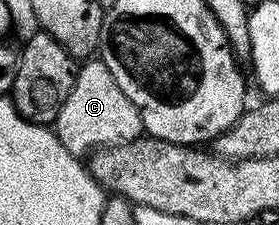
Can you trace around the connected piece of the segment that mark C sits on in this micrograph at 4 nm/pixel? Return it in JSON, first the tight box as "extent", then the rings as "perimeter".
{"extent":[52,60,143,156],"perimeter":[[[86,60],[79,65],[76,84],[72,84],[72,92],[68,92],[68,100],[64,100],[64,108],[60,108],[52,129],[60,144],[76,156],[89,156],[103,146],[133,142],[143,133],[136,104],[120,92],[120,84],[112,80],[112,72],[108,72],[101,60]]]}

